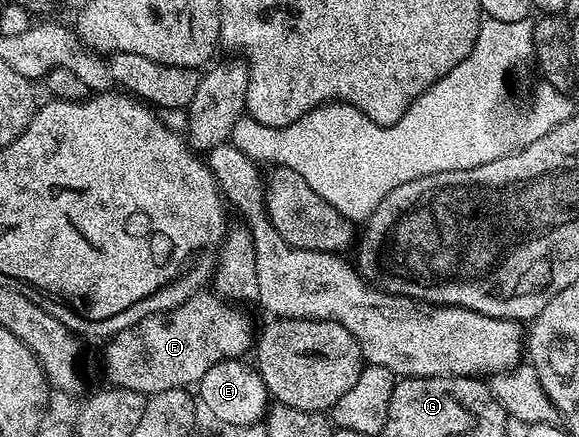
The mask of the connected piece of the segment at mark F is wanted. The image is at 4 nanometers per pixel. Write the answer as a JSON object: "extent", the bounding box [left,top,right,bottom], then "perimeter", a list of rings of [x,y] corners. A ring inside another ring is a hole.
{"extent":[102,292,252,395],"perimeter":[[[213,292],[202,293],[191,301],[186,301],[171,317],[151,315],[131,329],[126,329],[109,342],[106,349],[106,358],[102,365],[106,368],[106,377],[115,389],[127,389],[133,393],[153,395],[164,393],[173,389],[186,389],[197,386],[204,371],[216,367],[216,363],[227,359],[238,359],[242,353],[251,352],[252,333],[250,337],[250,321],[241,313],[241,308],[227,303],[222,297]]]}

